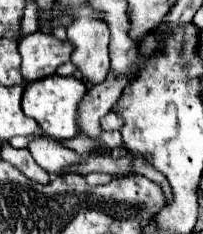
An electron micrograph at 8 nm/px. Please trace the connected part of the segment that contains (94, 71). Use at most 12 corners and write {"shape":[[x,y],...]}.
{"shape":[[102,18],[66,28],[72,62],[100,84],[110,72],[110,32]]}

